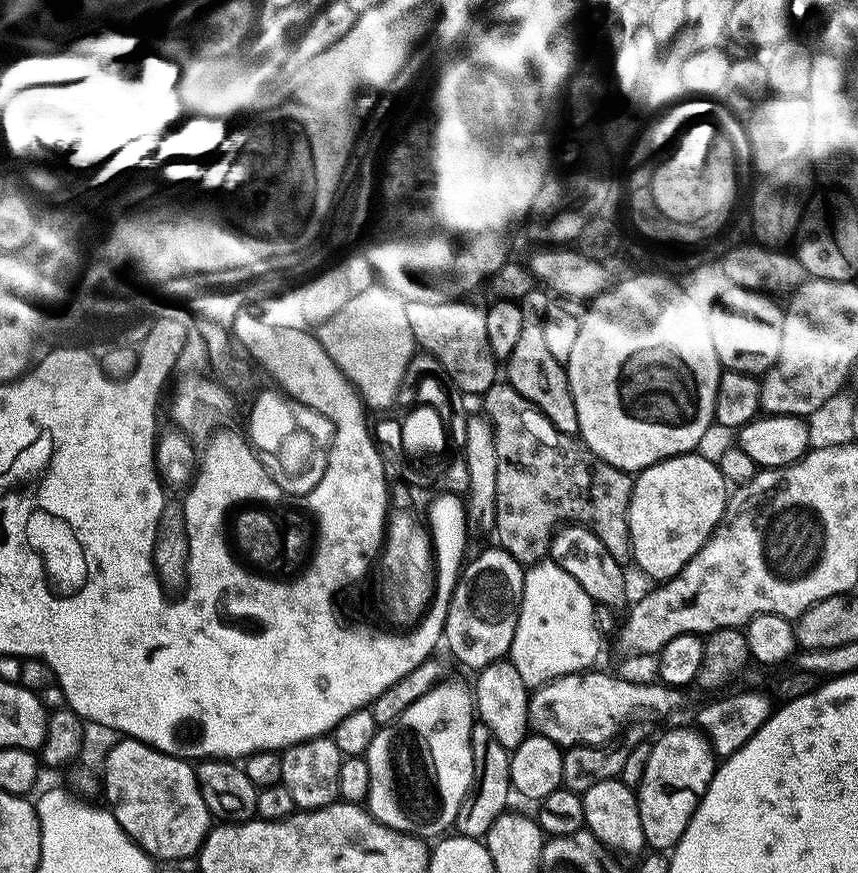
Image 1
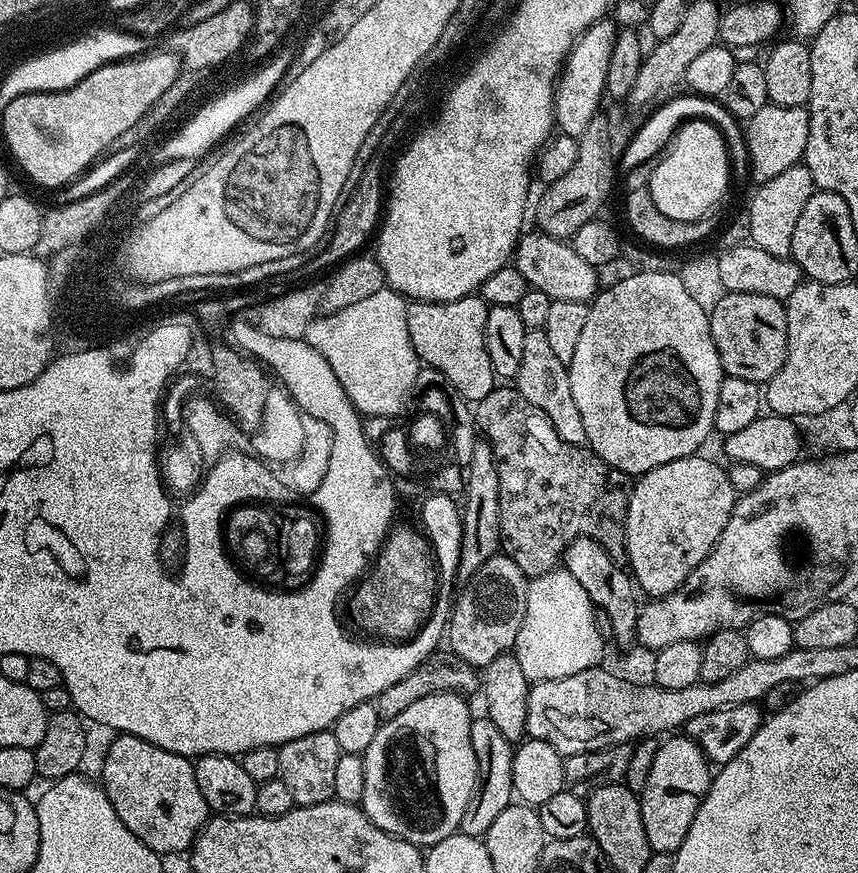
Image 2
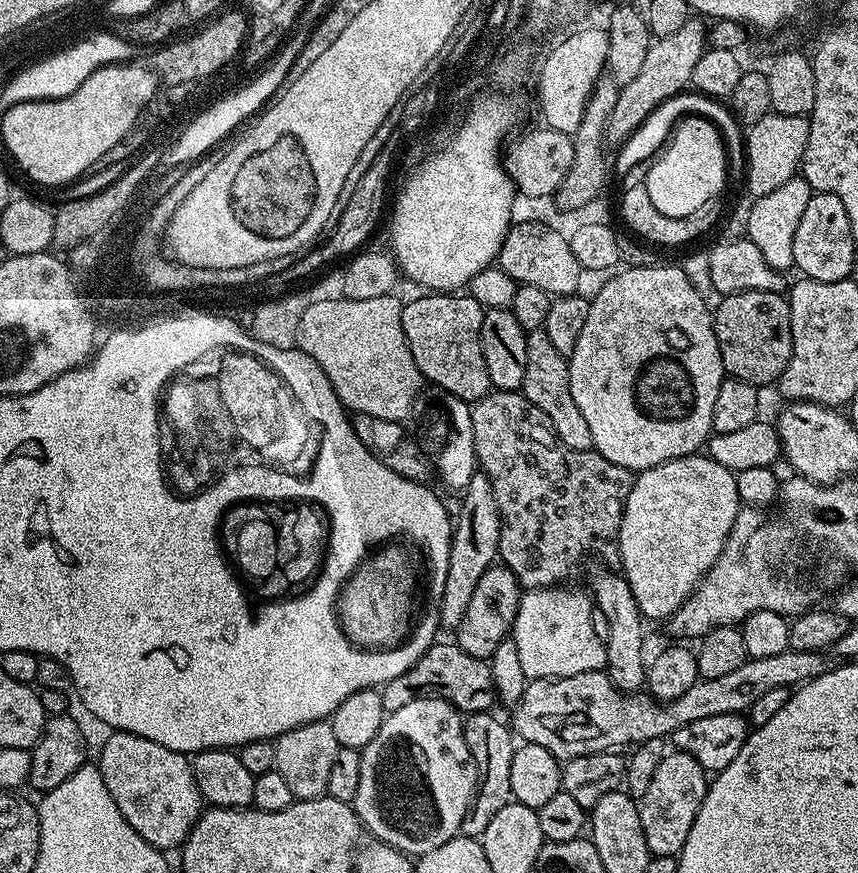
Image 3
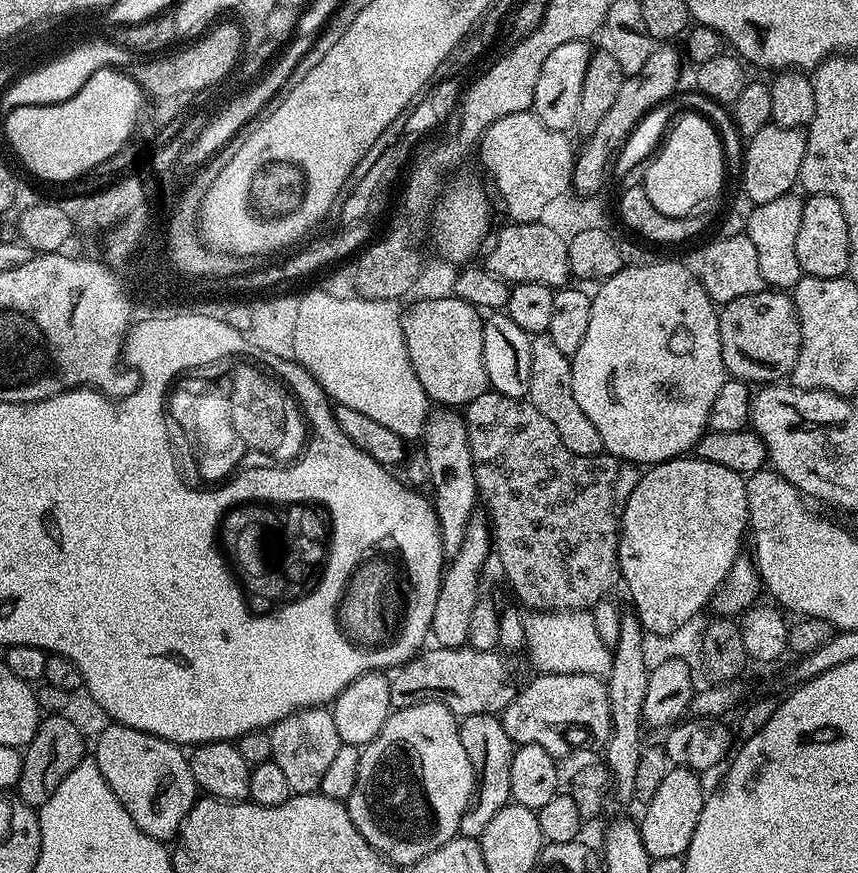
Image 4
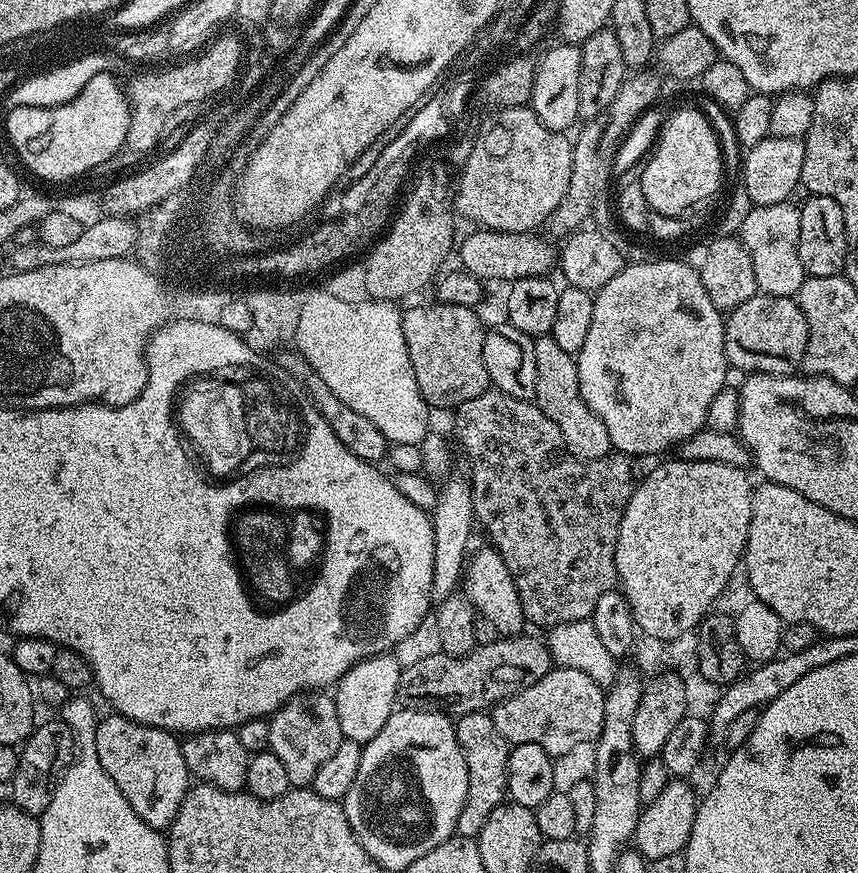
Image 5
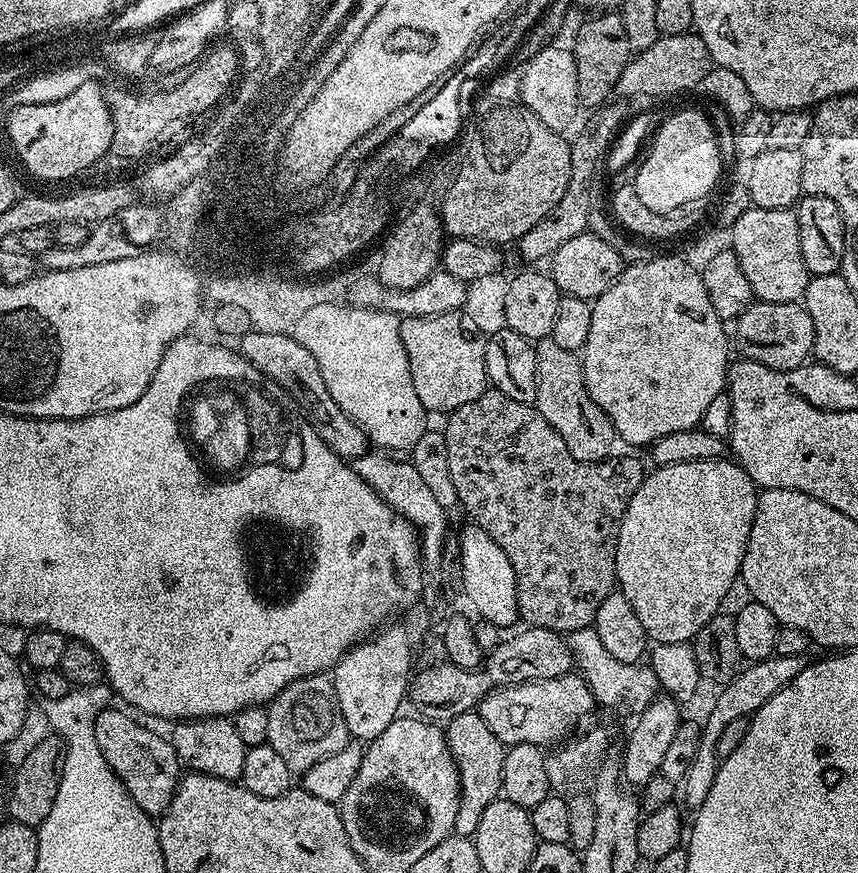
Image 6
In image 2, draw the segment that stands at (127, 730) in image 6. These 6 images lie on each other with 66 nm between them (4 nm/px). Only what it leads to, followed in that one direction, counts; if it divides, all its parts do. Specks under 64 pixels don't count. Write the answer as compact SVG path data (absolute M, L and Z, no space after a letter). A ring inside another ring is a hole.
M120 734L115 738L117 740L109 746L108 753L104 756L102 787L118 818L126 826L126 830L130 830L130 834L137 836L150 850L165 857L172 856L175 852L187 853L200 835L200 829L210 819L208 803L202 798L202 790L198 790L193 761L187 756L162 750L137 736Z

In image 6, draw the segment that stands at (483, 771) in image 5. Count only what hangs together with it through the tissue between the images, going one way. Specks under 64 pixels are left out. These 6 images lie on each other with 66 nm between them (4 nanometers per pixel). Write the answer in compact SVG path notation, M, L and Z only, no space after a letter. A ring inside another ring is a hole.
M476 710L463 712L447 721L446 735L448 749L460 775L460 809L454 818L452 831L457 836L472 838L476 835L478 821L481 820L486 806L490 806L490 802L501 799L502 762L506 745L498 738L494 738L490 726L482 722L480 713Z

